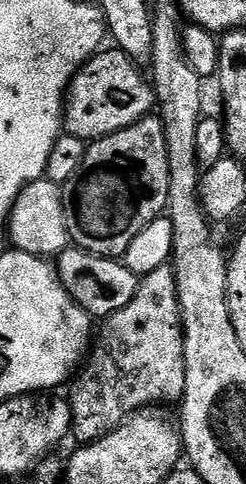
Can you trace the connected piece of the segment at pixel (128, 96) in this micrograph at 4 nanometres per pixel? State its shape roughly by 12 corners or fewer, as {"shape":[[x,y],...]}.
{"shape":[[109,47],[73,76],[63,129],[92,143],[158,108],[150,78]]}

